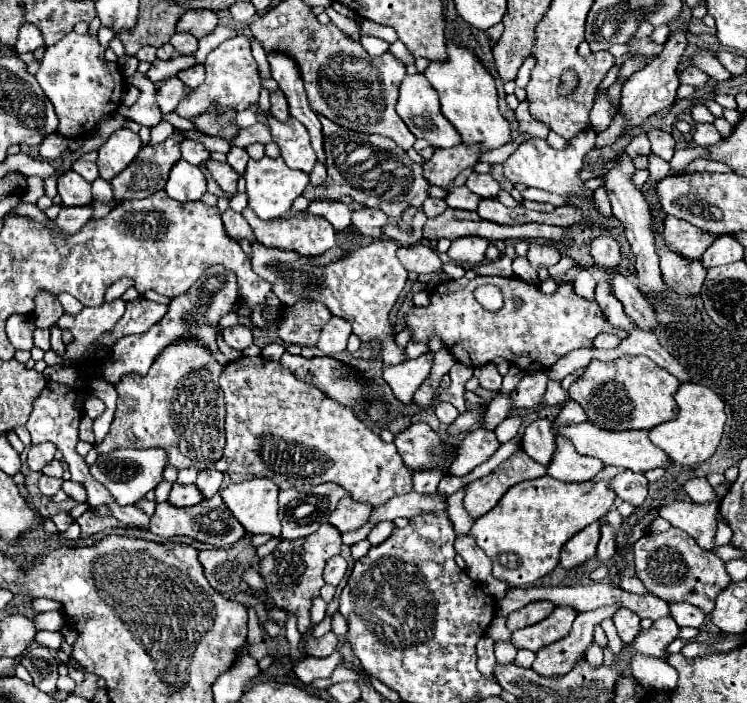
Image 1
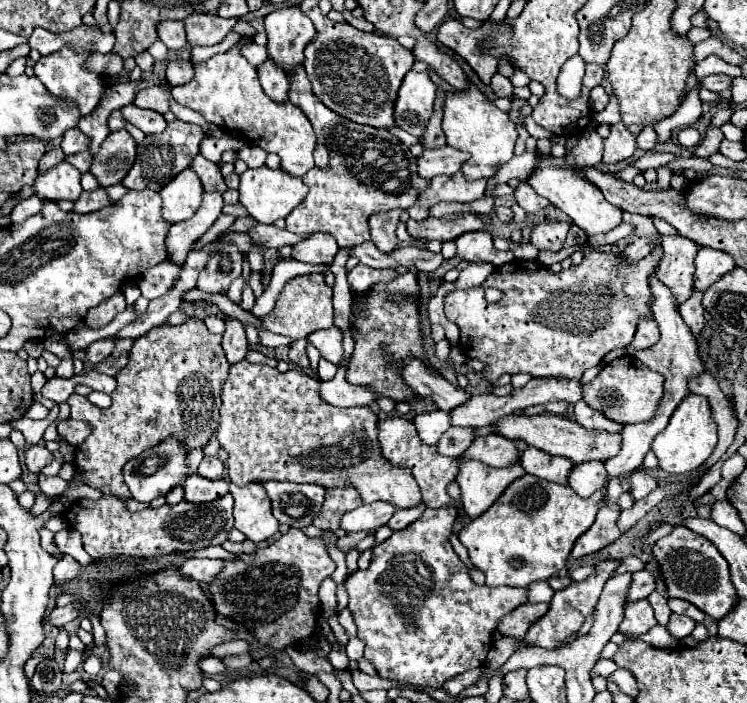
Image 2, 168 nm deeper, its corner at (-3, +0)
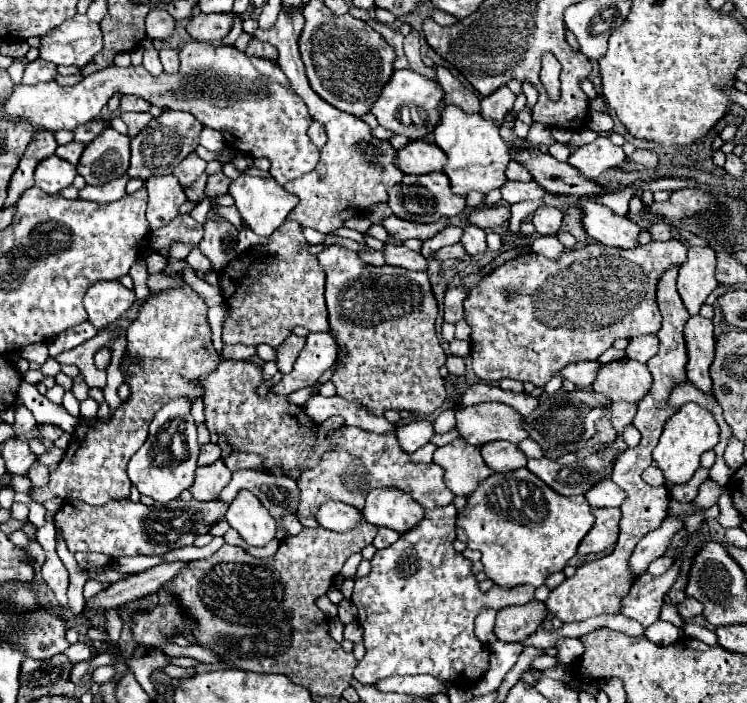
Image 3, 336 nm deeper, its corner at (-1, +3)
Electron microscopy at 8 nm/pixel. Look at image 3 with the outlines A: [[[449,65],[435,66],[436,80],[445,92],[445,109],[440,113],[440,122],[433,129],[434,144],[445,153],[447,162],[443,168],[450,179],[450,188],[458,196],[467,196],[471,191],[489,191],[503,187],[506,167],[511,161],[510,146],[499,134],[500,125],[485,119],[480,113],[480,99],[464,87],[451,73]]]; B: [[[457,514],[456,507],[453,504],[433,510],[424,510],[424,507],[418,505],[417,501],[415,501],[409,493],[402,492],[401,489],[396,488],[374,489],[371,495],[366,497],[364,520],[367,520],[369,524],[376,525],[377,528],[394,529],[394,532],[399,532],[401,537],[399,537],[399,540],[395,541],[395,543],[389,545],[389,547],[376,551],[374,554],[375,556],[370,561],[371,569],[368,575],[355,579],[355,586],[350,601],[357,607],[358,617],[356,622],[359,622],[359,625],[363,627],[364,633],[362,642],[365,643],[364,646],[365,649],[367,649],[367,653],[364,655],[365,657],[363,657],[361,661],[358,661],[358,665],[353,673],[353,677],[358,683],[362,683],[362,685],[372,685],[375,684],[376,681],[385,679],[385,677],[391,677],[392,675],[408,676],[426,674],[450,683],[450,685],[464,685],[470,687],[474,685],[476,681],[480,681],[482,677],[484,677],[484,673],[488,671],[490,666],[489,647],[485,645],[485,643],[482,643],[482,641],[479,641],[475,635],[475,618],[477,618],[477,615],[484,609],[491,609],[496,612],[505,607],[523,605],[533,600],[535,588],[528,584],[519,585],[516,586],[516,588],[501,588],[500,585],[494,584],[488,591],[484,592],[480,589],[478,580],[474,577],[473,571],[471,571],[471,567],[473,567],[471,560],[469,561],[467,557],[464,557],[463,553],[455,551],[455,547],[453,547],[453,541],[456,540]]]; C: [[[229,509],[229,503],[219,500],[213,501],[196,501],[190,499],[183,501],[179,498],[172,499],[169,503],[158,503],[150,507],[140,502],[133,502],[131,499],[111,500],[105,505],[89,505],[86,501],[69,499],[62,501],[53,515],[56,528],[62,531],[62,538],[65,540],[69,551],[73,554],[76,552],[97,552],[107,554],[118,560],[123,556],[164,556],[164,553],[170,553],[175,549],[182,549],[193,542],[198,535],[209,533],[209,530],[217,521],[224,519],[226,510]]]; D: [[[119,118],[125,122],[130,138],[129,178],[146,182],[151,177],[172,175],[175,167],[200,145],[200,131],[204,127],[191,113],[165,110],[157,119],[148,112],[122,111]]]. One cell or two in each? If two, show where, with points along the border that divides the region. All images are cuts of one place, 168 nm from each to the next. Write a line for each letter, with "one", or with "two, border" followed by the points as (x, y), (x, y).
A: two, border (446, 105), (456, 104), (467, 112), (479, 112)
B: two, border (425, 510), (423, 516), (412, 527), (401, 534)
C: one
D: two, border (153, 118), (144, 128), (130, 138)

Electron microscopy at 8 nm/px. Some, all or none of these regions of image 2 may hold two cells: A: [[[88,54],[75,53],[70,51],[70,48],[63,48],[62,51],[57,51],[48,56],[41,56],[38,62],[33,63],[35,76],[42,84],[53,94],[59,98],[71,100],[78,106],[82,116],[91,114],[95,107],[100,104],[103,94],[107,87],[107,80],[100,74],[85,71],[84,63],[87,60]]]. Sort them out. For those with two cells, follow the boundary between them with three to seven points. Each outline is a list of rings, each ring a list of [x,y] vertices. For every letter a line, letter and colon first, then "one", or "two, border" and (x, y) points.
A: one

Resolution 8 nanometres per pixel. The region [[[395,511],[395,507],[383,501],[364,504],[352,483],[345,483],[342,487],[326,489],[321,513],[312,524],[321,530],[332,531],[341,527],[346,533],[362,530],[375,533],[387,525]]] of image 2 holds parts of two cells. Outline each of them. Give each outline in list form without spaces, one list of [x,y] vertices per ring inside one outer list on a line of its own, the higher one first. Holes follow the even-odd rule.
[[[345,483],[342,487],[327,488],[321,513],[313,519],[312,524],[321,530],[337,530],[340,528],[342,513],[355,509],[362,504],[364,504],[363,499],[352,483]]]
[[[383,501],[362,504],[355,509],[342,513],[339,527],[341,527],[341,531],[346,533],[361,532],[362,530],[375,533],[378,528],[387,525],[395,511],[395,507]]]

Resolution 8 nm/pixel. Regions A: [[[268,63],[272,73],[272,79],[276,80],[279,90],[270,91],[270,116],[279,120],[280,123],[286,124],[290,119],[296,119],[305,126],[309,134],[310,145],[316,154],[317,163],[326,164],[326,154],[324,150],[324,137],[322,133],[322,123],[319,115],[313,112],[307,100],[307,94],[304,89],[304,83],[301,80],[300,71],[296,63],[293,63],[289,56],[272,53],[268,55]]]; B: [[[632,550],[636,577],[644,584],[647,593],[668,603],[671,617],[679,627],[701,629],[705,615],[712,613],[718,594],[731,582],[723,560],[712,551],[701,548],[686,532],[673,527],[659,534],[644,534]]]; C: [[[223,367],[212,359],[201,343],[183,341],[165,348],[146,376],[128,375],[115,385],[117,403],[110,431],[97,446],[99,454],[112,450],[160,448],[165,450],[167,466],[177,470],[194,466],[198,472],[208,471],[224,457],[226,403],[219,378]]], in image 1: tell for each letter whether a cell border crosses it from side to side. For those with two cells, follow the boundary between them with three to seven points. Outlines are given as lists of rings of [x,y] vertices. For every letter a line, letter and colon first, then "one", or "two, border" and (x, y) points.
A: two, border (279, 88), (287, 101), (291, 118)
B: two, border (668, 604), (675, 601), (685, 601), (695, 605), (704, 615)
C: one

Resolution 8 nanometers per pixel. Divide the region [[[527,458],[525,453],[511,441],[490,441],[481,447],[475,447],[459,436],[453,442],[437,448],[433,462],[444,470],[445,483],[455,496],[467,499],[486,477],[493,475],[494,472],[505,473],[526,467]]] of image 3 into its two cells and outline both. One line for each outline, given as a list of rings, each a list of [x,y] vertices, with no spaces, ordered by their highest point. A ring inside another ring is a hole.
[[[459,436],[453,442],[437,448],[433,462],[444,470],[445,483],[455,496],[473,494],[481,481],[494,474],[493,469],[484,463],[479,447],[475,447]]]
[[[490,441],[479,447],[484,463],[493,472],[505,473],[526,467],[527,456],[511,441]]]

